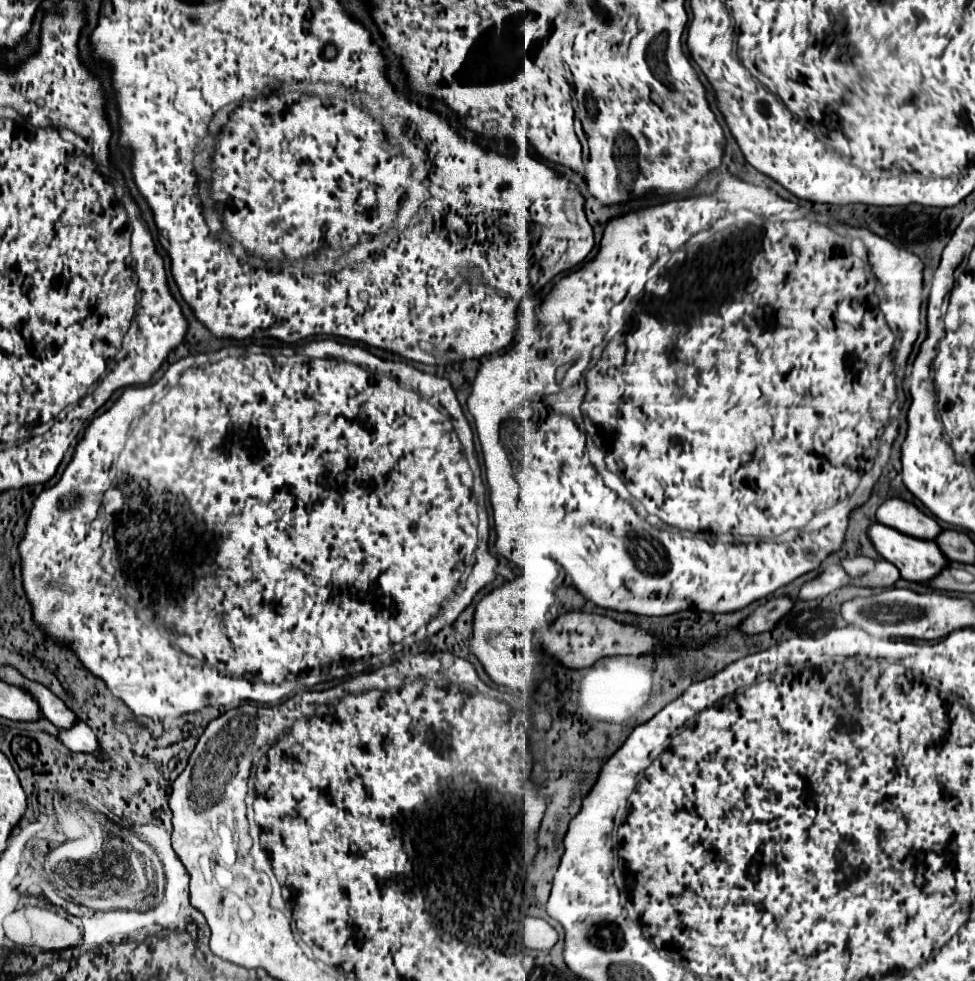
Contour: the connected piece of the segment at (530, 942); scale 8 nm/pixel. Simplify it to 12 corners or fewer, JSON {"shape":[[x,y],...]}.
{"shape":[[524,919],[524,945],[548,951],[558,933],[544,919]]}

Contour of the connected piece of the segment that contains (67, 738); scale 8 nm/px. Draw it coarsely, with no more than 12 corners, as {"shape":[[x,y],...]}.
{"shape":[[84,721],[58,731],[70,751],[98,755],[98,739]]}

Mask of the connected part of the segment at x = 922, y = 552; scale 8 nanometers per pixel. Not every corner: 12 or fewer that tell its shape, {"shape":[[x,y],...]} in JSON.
{"shape":[[868,527],[880,557],[924,583],[948,563],[934,541]]}

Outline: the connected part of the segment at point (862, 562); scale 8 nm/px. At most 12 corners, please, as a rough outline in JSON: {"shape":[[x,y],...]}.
{"shape":[[864,555],[844,557],[848,575],[874,569],[874,561]]}

